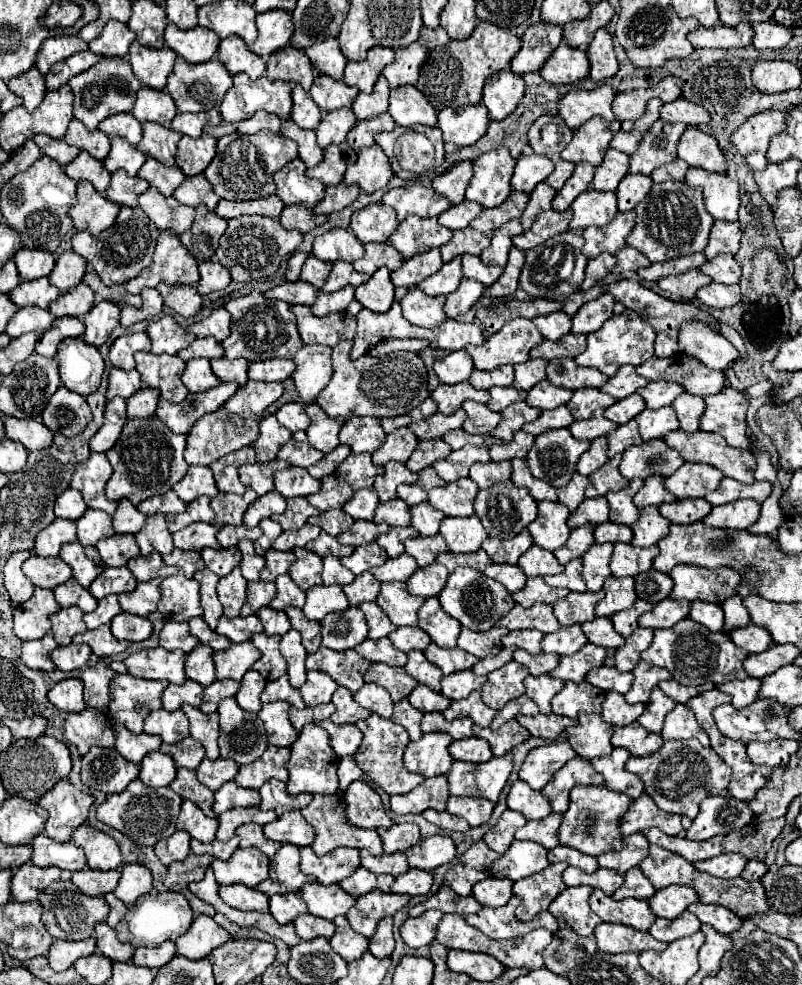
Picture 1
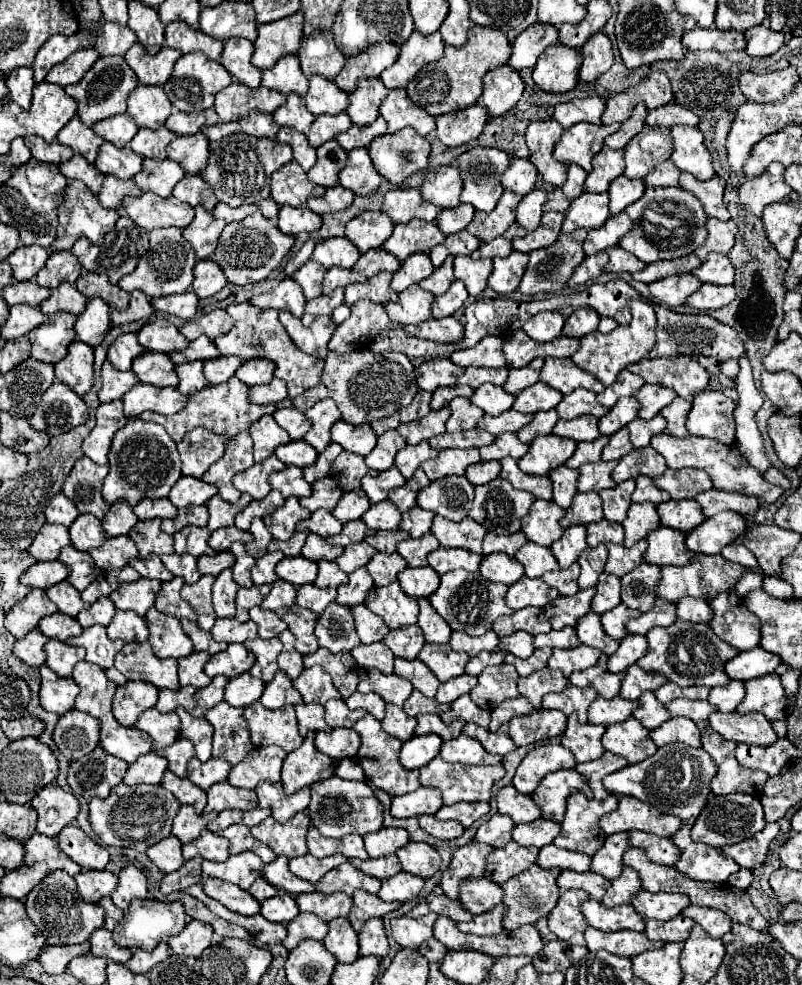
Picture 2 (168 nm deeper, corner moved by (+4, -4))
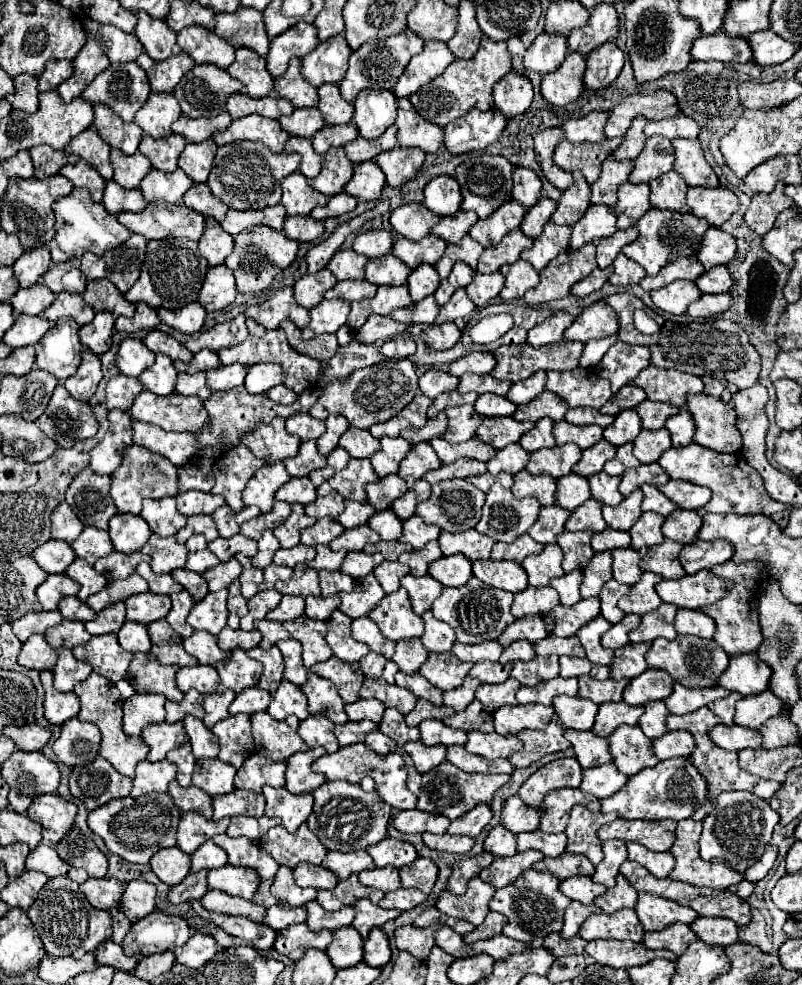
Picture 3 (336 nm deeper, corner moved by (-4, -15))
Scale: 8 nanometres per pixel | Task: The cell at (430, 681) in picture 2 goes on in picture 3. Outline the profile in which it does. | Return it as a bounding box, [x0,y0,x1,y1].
[395,672,443,706]

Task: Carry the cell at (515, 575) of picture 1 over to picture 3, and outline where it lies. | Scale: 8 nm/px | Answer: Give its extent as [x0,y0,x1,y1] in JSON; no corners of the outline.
[473,560,529,594]

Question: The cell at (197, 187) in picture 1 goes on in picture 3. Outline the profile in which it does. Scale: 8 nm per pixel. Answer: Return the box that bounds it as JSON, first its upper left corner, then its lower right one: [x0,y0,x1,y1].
[183,184,229,222]

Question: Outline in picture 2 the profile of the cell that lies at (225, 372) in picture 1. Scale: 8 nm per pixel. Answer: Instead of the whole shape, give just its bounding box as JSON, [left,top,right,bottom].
[203,357,243,385]

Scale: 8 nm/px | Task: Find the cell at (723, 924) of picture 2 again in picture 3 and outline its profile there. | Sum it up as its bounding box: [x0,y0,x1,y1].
[691,918,737,946]

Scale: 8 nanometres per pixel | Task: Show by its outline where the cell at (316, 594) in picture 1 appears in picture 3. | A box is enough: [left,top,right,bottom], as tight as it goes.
[305,594,339,620]

